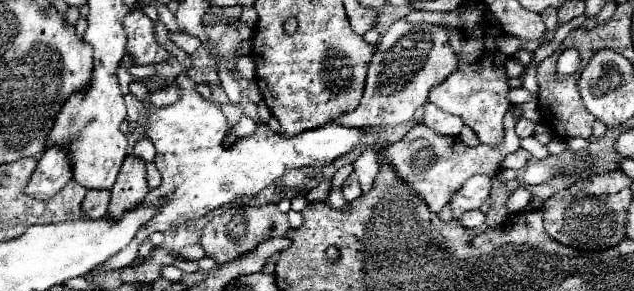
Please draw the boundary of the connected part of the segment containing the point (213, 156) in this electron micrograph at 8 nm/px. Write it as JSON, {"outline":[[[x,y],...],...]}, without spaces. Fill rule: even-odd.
{"outline":[[[185,73],[178,75],[175,80],[177,84],[182,84],[179,101],[169,107],[147,105],[149,115],[145,121],[145,135],[157,149],[155,165],[161,173],[161,185],[157,189],[151,189],[143,201],[159,203],[159,199],[163,199],[163,207],[159,207],[159,215],[155,215],[155,219],[149,220],[137,231],[127,249],[107,259],[107,263],[103,263],[103,267],[97,267],[93,273],[105,273],[131,265],[137,257],[141,241],[153,231],[165,233],[167,229],[173,229],[185,221],[199,219],[215,211],[217,207],[229,205],[239,197],[257,197],[261,189],[275,183],[289,169],[323,169],[337,157],[351,153],[365,137],[363,129],[327,123],[323,127],[303,131],[297,137],[287,139],[271,131],[265,123],[259,123],[253,135],[235,139],[231,147],[225,147],[225,137],[231,131],[231,123],[227,121],[223,111],[215,103],[203,99],[197,91],[197,83]]]}

